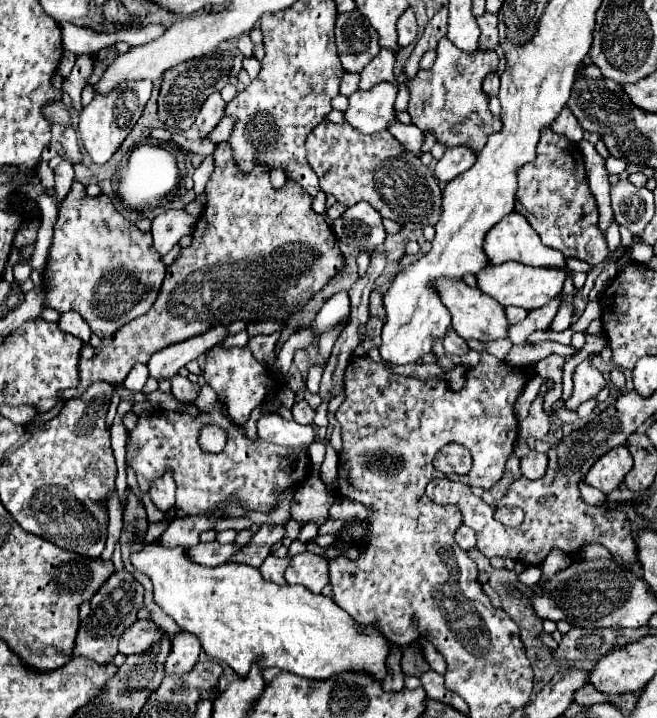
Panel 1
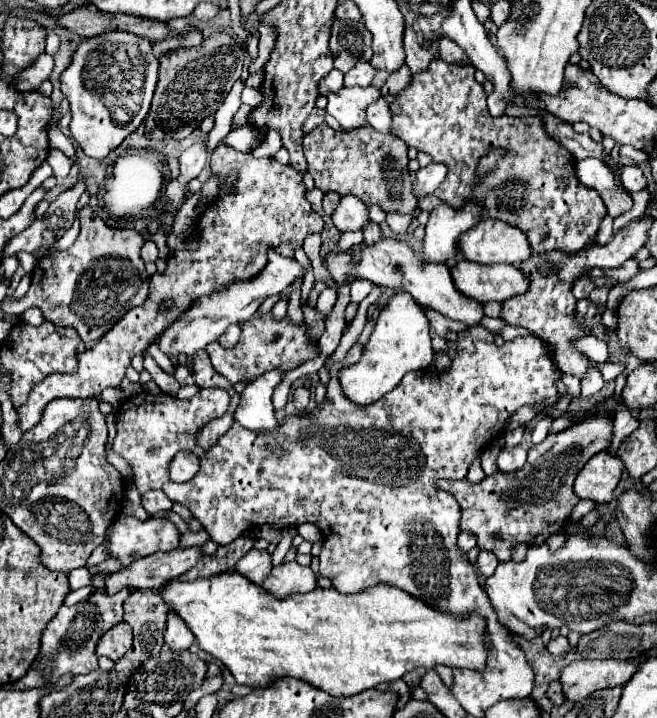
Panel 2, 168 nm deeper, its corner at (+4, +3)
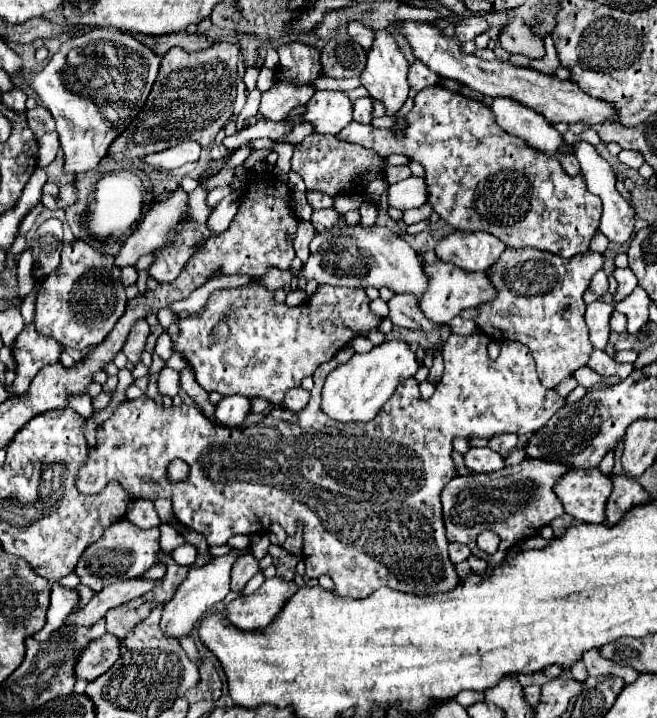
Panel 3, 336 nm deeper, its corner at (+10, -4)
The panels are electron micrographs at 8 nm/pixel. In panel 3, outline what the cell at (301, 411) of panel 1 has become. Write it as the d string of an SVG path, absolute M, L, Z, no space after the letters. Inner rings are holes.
M303 387L291 389L291 391L285 395L285 399L283 399L283 405L285 405L285 409L289 409L289 411L301 411L307 403L309 403L309 393L307 393Z

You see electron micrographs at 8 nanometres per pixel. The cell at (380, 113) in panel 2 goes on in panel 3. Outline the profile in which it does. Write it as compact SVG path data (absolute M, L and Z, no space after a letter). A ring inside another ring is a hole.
M361 97L353 103L353 119L359 123L371 123L373 121L373 99Z

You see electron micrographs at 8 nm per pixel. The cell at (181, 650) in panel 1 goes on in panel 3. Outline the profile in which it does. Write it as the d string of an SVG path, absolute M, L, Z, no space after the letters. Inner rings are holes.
M249 549L243 551L235 551L233 555L225 555L225 557L215 557L211 563L203 565L203 567L193 567L187 575L187 579L179 585L175 597L165 605L163 609L163 617L161 617L161 631L165 631L165 635L169 637L177 637L181 639L183 635L193 633L197 619L201 619L211 605L219 603L227 593L229 593L229 573L231 573L231 565L237 559L239 553L247 553Z

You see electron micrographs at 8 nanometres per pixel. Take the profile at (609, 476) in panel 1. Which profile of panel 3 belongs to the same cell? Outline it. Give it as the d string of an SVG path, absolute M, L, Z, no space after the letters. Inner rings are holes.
M597 467L569 469L555 487L565 511L583 523L603 523L611 479Z

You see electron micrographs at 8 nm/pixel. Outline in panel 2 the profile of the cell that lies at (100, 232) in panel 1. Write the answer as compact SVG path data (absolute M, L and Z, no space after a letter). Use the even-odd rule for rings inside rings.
M85 206L79 212L81 232L73 246L65 252L51 252L37 260L31 272L31 286L19 300L5 296L1 310L5 314L21 316L27 308L37 306L43 318L55 326L71 326L79 338L89 344L97 342L111 326L115 326L131 308L141 306L149 294L149 276L143 260L139 260L139 248L143 236L135 230L117 230L105 226L105 222Z

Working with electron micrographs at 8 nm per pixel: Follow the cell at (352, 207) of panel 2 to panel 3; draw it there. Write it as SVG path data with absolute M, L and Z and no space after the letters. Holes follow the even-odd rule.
M335 207L329 209L321 209L321 211L313 211L311 215L311 223L317 231L327 231L329 227L337 227L339 223L339 213Z

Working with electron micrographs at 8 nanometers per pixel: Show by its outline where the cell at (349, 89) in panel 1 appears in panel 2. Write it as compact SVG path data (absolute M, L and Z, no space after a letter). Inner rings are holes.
M331 70L323 80L319 80L319 94L327 96L327 92L337 92L343 88L343 72Z

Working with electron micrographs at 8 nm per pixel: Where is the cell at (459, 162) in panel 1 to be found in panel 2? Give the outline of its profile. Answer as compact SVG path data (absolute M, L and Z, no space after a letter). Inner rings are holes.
M431 162L429 166L417 170L417 178L413 184L413 196L417 198L417 202L421 202L425 196L435 192L435 188L443 182L447 174L445 170L447 168L443 168L443 164L437 164L437 162Z

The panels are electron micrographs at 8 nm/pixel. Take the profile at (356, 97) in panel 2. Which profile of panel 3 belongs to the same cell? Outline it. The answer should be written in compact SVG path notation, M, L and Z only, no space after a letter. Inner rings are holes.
M317 91L305 105L305 121L313 123L315 131L321 135L337 135L343 127L353 121L353 103L343 91Z

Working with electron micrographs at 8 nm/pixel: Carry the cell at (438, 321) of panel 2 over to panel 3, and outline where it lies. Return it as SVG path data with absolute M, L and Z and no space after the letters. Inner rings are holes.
M409 293L393 295L393 299L389 301L389 319L393 321L393 325L399 325L399 327L407 327L407 329L423 331L423 333L433 333L439 329L439 333L443 335L441 331L443 327L433 325L429 319L425 319L415 297Z

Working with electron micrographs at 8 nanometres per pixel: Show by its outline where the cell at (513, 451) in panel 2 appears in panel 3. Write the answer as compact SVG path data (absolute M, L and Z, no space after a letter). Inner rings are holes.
M471 447L463 457L465 457L465 465L475 473L493 473L505 467L505 457L491 451L489 447L483 447L483 449Z

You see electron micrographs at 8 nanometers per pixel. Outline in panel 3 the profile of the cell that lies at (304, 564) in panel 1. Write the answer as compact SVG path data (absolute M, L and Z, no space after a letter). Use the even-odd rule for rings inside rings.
M283 577L267 579L253 595L239 595L227 605L227 617L243 631L263 629L299 587Z

